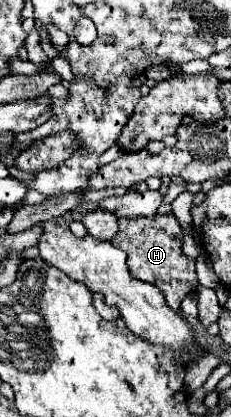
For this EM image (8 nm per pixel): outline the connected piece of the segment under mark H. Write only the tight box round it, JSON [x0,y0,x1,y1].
[112,213,198,309]

